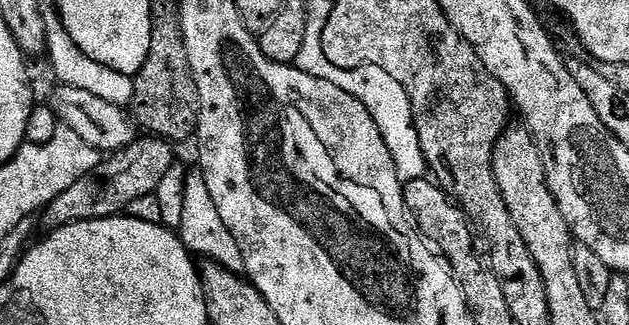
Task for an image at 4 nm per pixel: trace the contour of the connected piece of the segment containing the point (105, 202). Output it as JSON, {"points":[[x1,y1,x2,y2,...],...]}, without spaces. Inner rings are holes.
{"points":[[146,136,146,141,134,140,133,144,102,160,95,172,76,181,63,195,59,195,44,210,43,216,50,230,61,228,71,221,90,221,104,217,116,217,124,214,135,199,145,195,156,194,159,183,168,173,173,172,175,158,174,146,170,142,156,136]]}

